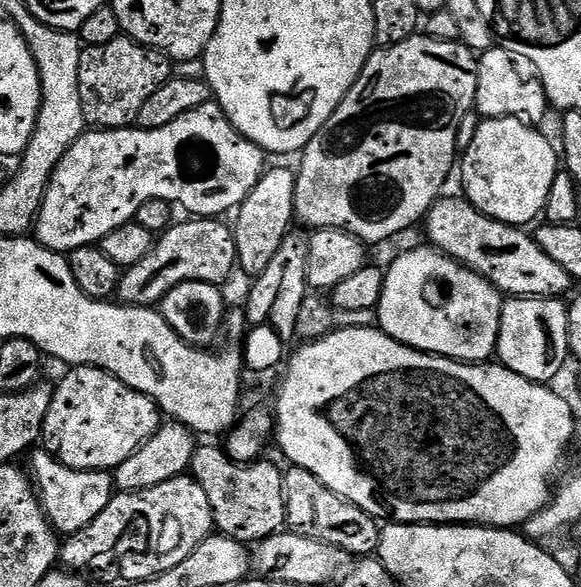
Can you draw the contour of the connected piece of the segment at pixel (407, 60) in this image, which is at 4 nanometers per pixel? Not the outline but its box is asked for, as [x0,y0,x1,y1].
[295,33,479,244]

